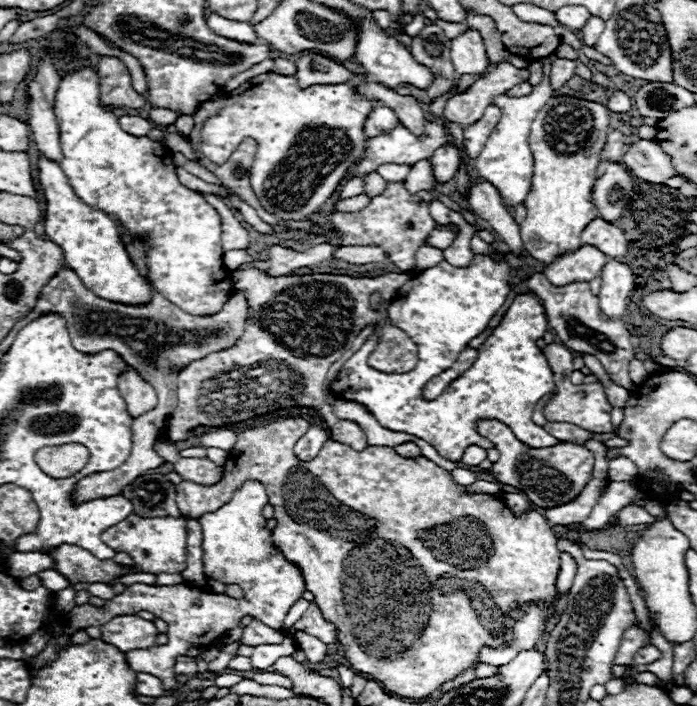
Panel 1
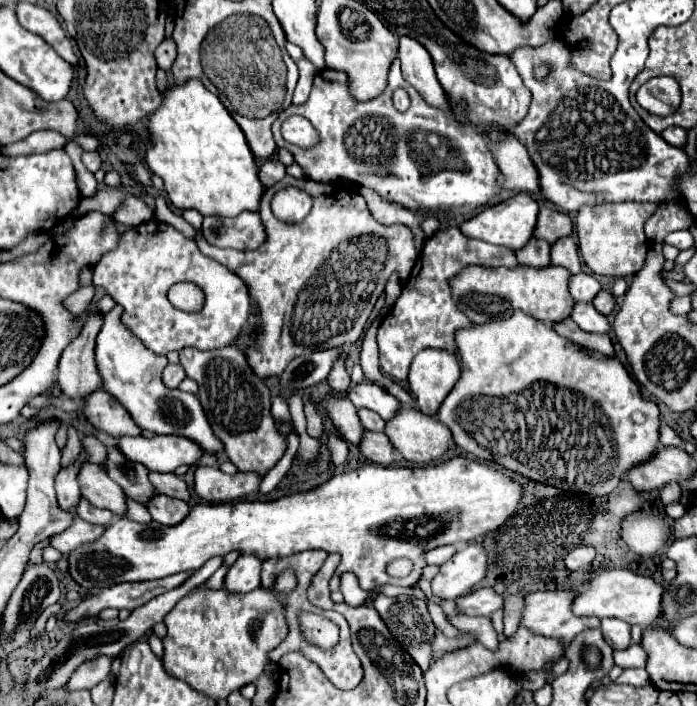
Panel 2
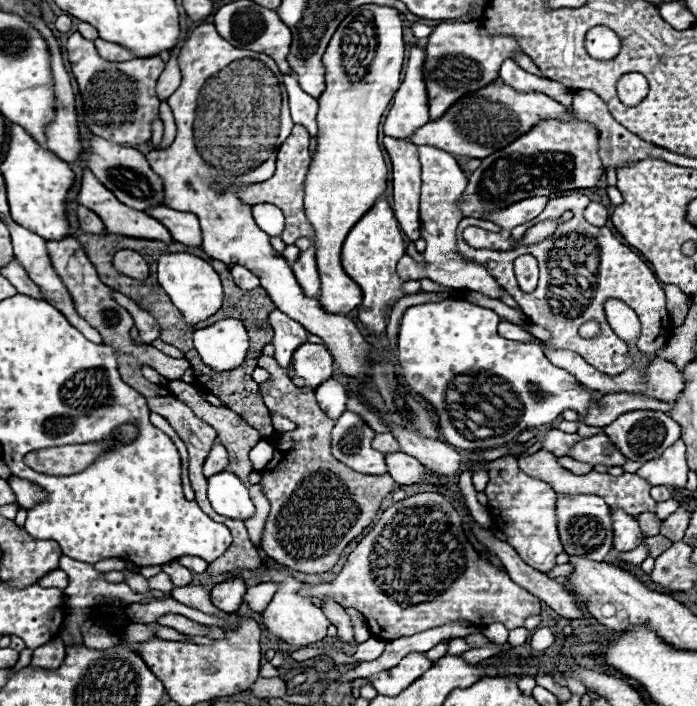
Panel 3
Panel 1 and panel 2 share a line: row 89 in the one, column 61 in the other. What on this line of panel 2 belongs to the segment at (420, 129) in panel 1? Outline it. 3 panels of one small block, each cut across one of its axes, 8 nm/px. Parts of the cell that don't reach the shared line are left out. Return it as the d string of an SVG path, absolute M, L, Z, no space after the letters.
M90 310L74 342L66 346L58 364L58 388L68 398L84 398L102 386L94 362L94 340L102 328L104 316Z

